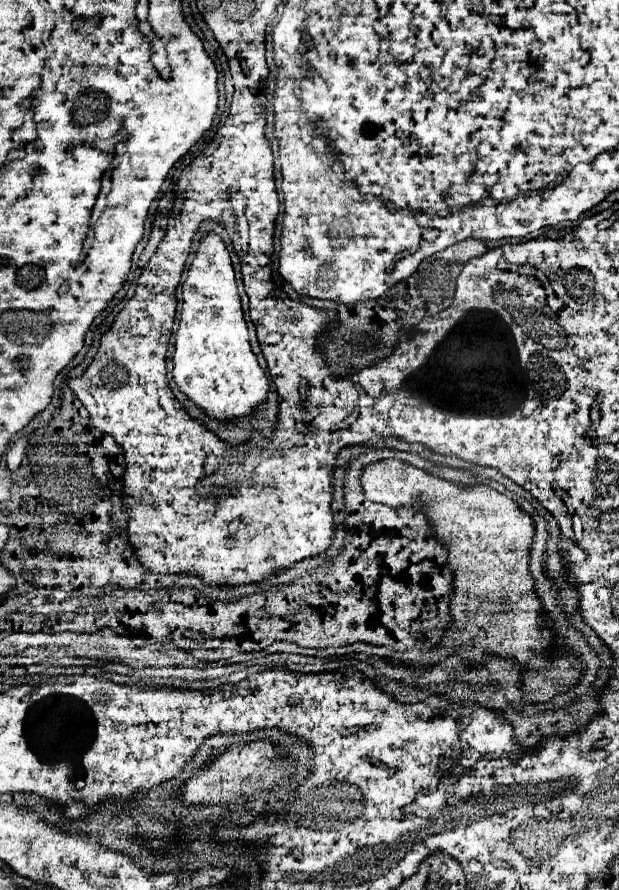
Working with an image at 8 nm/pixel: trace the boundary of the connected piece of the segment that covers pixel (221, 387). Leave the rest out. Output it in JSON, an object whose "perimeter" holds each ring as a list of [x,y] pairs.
{"perimeter":[[[214,233],[200,241],[182,283],[182,313],[174,343],[174,381],[200,407],[218,419],[234,419],[258,407],[268,393],[268,379],[250,349],[248,327],[234,281],[230,255]]]}

